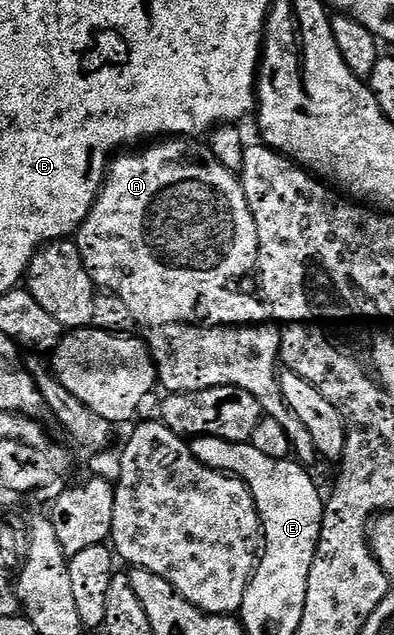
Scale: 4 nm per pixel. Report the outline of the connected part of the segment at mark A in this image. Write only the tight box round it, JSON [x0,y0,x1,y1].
[74,140,318,464]

